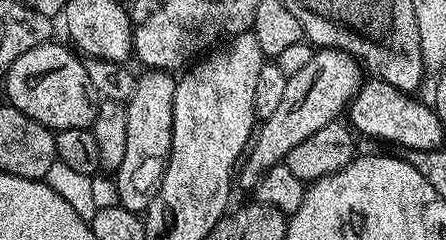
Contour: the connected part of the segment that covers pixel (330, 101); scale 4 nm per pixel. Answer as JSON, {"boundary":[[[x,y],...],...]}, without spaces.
{"boundary":[[[335,47],[314,50],[311,61],[299,72],[287,77],[282,103],[271,117],[262,122],[252,145],[237,173],[237,183],[252,190],[265,175],[266,170],[284,162],[287,153],[299,142],[305,141],[319,129],[338,122],[346,114],[350,99],[356,95],[363,82],[363,68],[345,51]]]}

